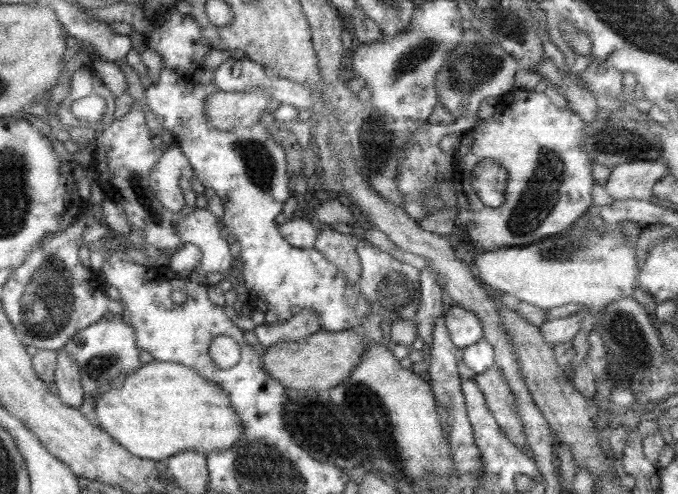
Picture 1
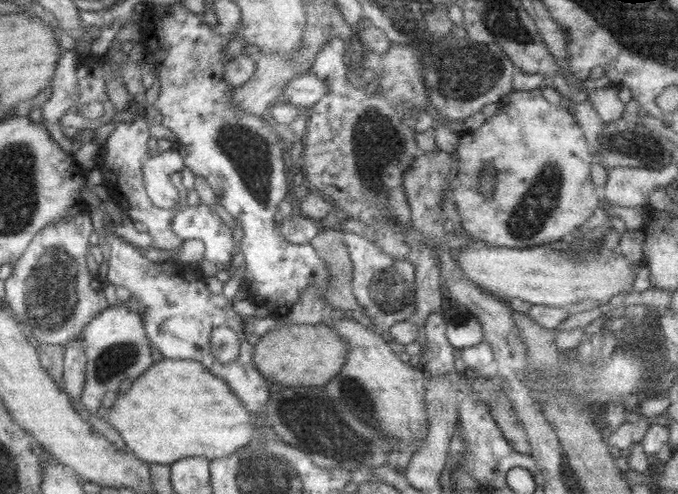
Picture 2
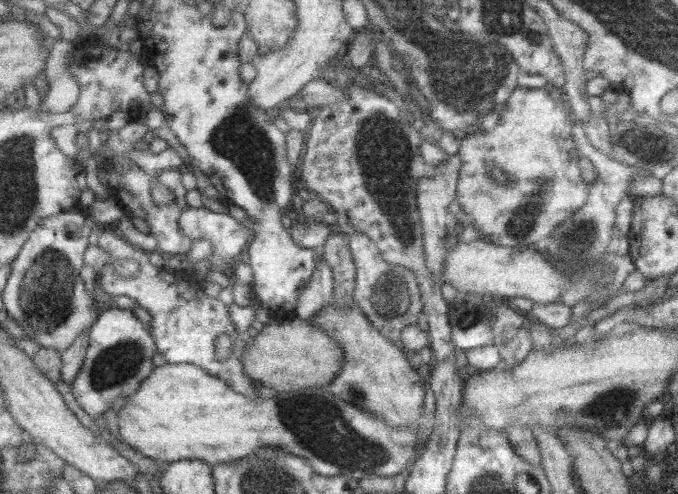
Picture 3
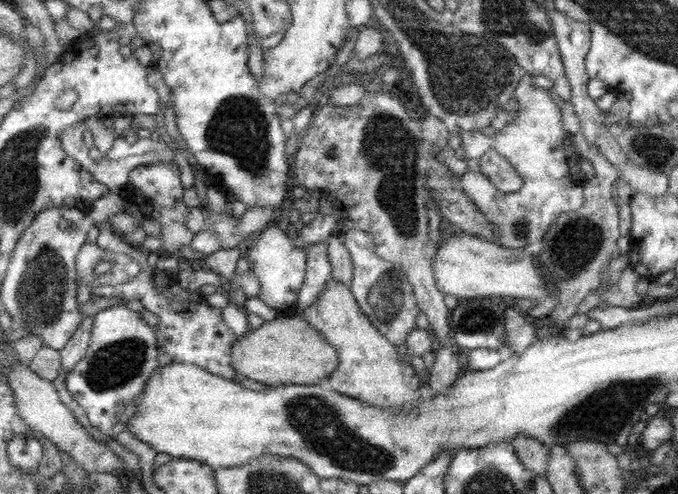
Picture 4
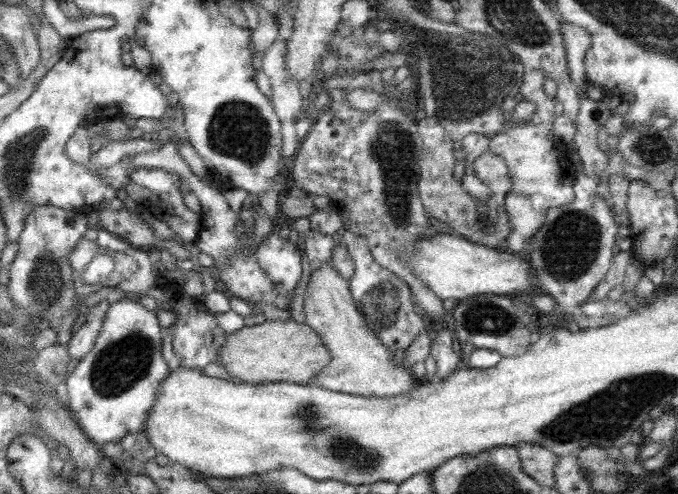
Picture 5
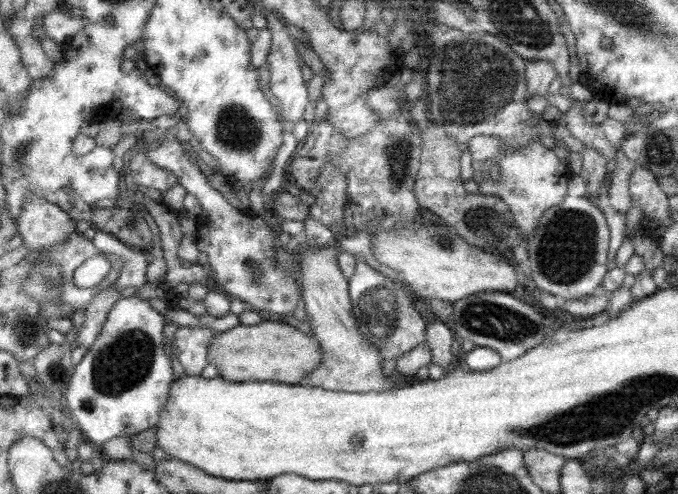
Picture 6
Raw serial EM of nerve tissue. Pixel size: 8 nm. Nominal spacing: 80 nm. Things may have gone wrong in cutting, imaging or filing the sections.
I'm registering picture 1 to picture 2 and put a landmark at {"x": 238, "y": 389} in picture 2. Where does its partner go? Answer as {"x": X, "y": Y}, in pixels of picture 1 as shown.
{"x": 239, "y": 392}

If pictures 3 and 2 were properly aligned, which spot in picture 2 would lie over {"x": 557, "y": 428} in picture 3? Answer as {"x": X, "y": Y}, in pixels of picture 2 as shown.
{"x": 555, "y": 426}

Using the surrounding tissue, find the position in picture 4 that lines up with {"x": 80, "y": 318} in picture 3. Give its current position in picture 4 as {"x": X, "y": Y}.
{"x": 75, "y": 320}

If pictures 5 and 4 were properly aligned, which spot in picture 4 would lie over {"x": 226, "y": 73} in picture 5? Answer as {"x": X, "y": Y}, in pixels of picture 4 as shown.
{"x": 227, "y": 67}

